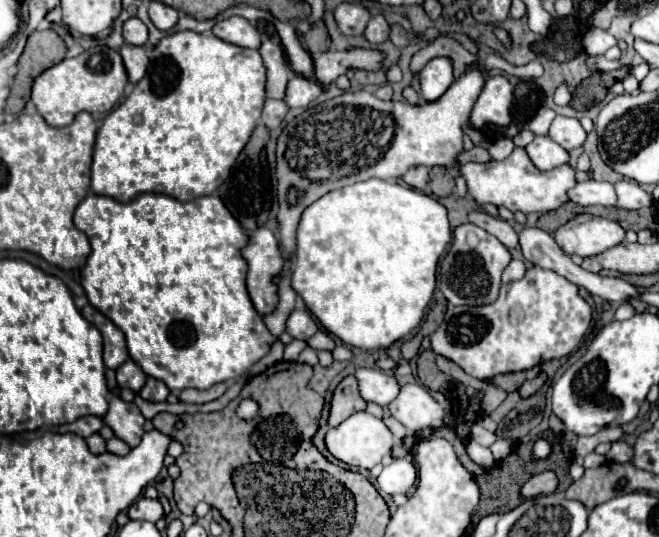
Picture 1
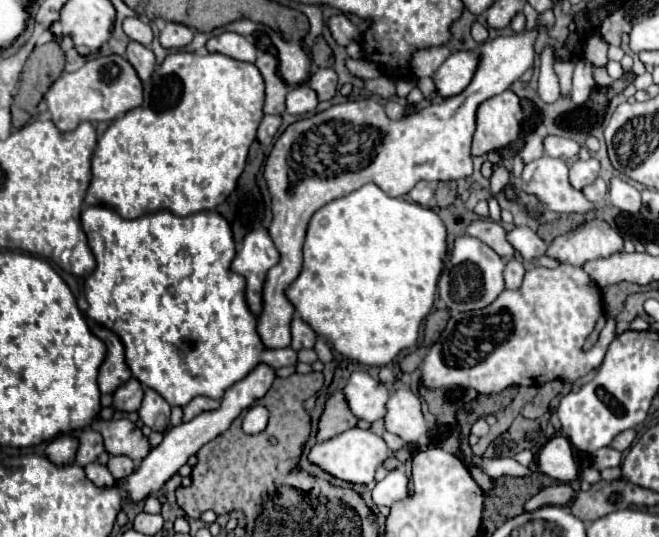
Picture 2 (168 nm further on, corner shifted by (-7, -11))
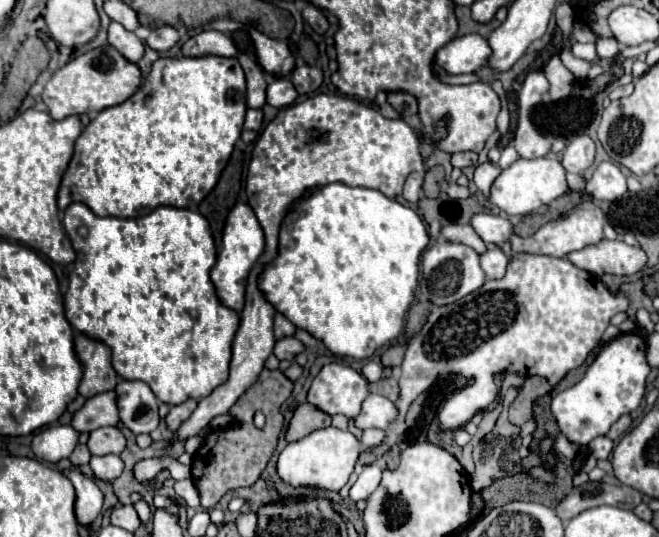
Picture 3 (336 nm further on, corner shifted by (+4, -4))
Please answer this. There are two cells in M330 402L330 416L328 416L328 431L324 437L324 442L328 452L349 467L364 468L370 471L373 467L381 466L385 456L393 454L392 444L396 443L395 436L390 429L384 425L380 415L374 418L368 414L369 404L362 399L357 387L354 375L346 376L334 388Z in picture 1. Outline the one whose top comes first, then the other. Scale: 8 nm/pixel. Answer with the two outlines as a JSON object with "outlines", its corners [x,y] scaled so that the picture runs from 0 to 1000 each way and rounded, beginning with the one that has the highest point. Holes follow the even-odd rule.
{"outlines":[[[[537,698],[525,700],[517,708],[507,723],[502,745],[498,795],[508,795],[539,767],[554,765],[560,760],[560,752],[545,734]]],[[[561,764],[539,767],[522,786],[508,795],[499,795],[495,803],[492,814],[495,836],[510,857],[525,864],[527,872],[536,868],[561,877],[566,870],[578,868],[580,855],[596,845],[592,840],[595,827],[602,827],[599,812],[583,791],[578,775],[572,773],[572,778],[568,778],[564,771],[558,771],[560,767]]]]}

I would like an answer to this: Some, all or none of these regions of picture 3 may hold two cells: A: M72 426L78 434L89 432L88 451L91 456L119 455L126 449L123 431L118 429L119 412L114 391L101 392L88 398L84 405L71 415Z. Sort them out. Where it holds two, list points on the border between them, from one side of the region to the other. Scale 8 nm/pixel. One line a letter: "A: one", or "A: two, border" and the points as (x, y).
A: two, border (116, 427), (105, 425), (89, 433)

